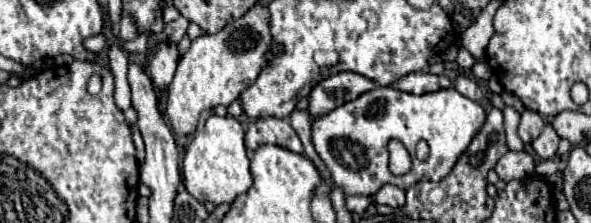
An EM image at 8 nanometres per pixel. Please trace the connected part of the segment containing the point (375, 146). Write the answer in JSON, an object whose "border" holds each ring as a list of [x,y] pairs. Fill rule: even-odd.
{"border":[[[378,86],[362,96],[358,96],[356,100],[350,100],[334,110],[330,110],[324,116],[318,116],[312,120],[312,144],[318,152],[318,156],[322,158],[322,162],[326,164],[332,182],[346,194],[366,194],[366,196],[374,196],[384,184],[396,184],[398,188],[408,190],[416,180],[432,180],[432,182],[440,182],[456,164],[456,160],[462,156],[462,152],[468,148],[468,144],[472,142],[472,138],[476,136],[476,132],[482,128],[486,120],[486,110],[462,96],[460,92],[456,92],[454,88],[444,88],[444,90],[436,90],[436,92],[428,92],[422,96],[414,96],[414,94],[406,94],[400,92],[392,86]],[[390,140],[398,140],[406,146],[406,150],[412,154],[412,168],[408,174],[404,176],[392,176],[388,170],[388,142]],[[420,140],[426,140],[430,146],[430,156],[426,162],[418,160],[414,156],[414,148]]]}

